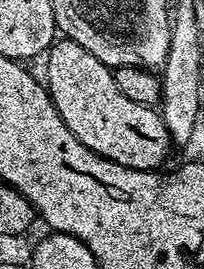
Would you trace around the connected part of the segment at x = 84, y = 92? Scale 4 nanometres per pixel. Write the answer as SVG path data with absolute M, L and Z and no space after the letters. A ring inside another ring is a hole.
M57 40L47 51L47 58L48 95L52 98L54 108L58 108L58 116L64 121L66 128L70 128L70 132L74 132L74 136L78 140L82 140L82 144L86 144L86 148L90 148L98 156L102 156L106 160L114 160L114 164L122 164L126 168L149 172L161 169L159 166L168 158L172 137L159 109L146 104L134 104L134 100L122 96L122 91L118 88L110 67L102 64L102 60L98 60L98 56L90 56L90 52L86 52L86 48L82 48L82 44Z

